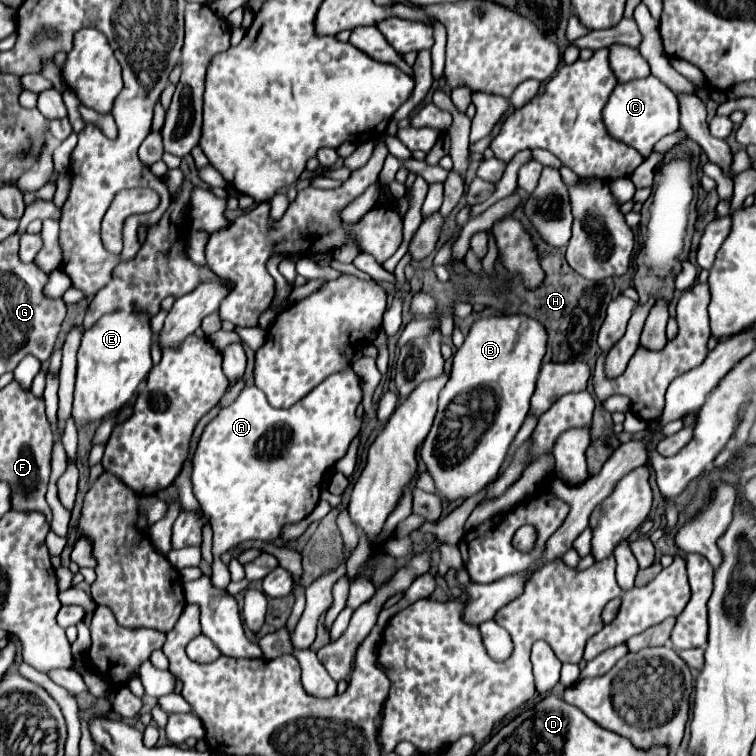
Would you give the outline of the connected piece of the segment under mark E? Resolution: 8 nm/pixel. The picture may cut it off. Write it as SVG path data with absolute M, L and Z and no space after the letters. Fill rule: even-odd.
M135 312L107 314L83 334L81 348L77 352L77 384L75 384L75 400L73 400L73 420L77 428L103 420L107 414L119 410L123 404L131 400L137 386L145 380L145 376L153 366L149 354L151 344L153 344L153 332L149 328L149 318L141 314L137 316Z

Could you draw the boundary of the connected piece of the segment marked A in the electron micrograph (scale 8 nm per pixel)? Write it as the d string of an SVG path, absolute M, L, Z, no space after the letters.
M343 370L339 374L333 374L329 378L325 378L317 388L313 388L303 400L299 400L297 404L293 404L291 408L287 410L279 410L279 408L273 408L265 394L257 388L257 386L245 386L237 400L233 404L229 404L227 408L223 408L203 430L203 436L199 440L199 448L195 452L195 458L193 458L193 474L191 474L191 482L193 482L193 494L195 498L199 500L201 504L201 510L203 514L209 518L209 524L211 524L211 530L213 530L213 558L219 558L221 554L225 552L231 552L235 550L239 544L247 542L247 540L263 540L263 542L271 542L271 540L277 540L281 538L281 532L285 526L289 524L297 524L301 522L305 516L309 516L313 512L313 508L317 506L319 502L319 492L321 492L321 478L323 474L339 460L345 456L347 448L349 448L349 442L357 436L357 432L361 430L361 418L357 418L357 406L361 402L361 382L359 378L353 374L353 370Z

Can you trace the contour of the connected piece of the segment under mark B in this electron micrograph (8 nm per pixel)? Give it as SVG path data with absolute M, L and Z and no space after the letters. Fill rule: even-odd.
M487 316L479 318L471 326L463 346L453 356L449 382L439 396L439 412L435 416L429 436L419 450L419 458L427 464L427 470L435 480L439 498L465 500L477 494L485 484L495 480L509 450L509 444L513 442L529 412L529 400L535 392L535 380L545 352L547 330L543 330L543 324L539 324L539 320L531 320L531 316Z

